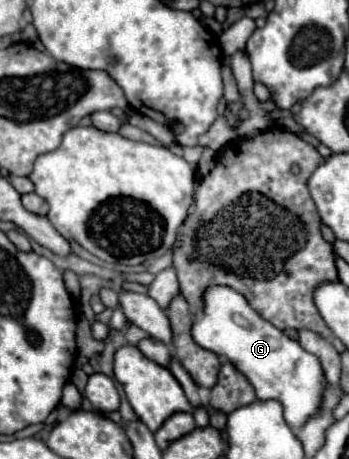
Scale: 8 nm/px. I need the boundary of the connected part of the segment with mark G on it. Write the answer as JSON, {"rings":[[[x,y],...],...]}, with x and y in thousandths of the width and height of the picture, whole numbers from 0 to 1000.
{"rings":[[[596,623],[579,645],[585,680],[550,702],[550,736],[567,754],[653,780],[670,802],[711,824],[739,871],[797,871],[814,885],[819,919],[837,932],[865,928],[911,898],[923,871],[923,797],[905,776],[877,767],[848,741],[756,697],[659,623]]]}

